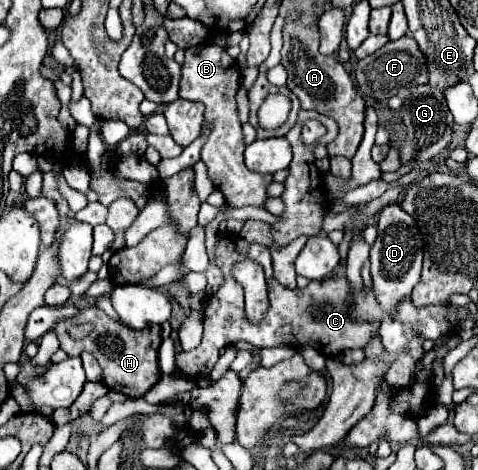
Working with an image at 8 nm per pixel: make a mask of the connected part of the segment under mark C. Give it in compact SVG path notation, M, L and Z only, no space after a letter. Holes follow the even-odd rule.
M224 234L218 236L216 250L214 250L214 264L222 270L224 284L208 296L206 308L204 308L204 338L198 348L192 352L180 352L176 356L176 368L182 376L198 380L206 378L214 364L218 362L218 352L220 348L232 346L240 340L246 340L254 344L256 348L266 348L266 346L290 346L290 348L302 348L302 346L312 346L324 356L338 356L348 348L360 348L364 350L366 344L374 334L378 334L378 324L384 318L384 312L374 296L374 288L362 288L354 292L350 288L348 278L338 276L338 278L328 278L328 280L314 280L310 282L304 290L288 290L278 284L272 276L272 260L270 260L270 248L242 240L240 234ZM252 258L264 266L266 272L266 284L268 284L268 300L270 308L266 316L254 324L246 320L244 312L244 298L242 298L242 288L232 280L230 268L234 262ZM348 296L354 296L354 304L348 302Z

